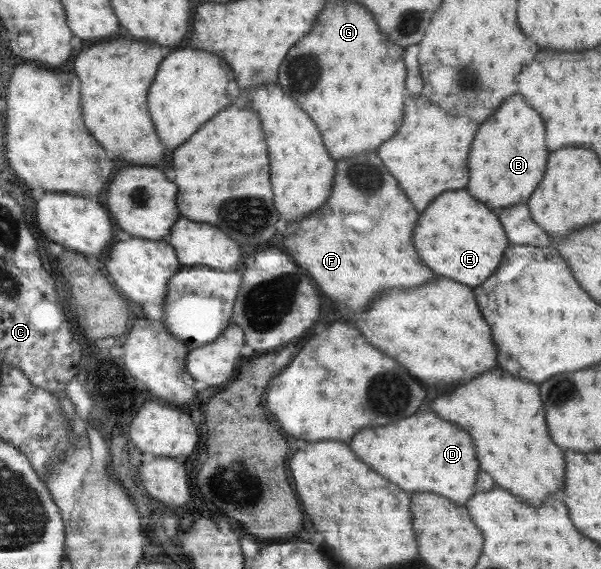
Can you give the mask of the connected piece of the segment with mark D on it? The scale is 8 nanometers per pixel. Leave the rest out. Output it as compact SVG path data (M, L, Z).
M435 414L411 416L397 424L361 430L351 440L351 450L355 450L363 462L375 466L383 478L391 478L391 482L407 492L435 492L459 504L467 502L475 492L479 462L471 436Z

